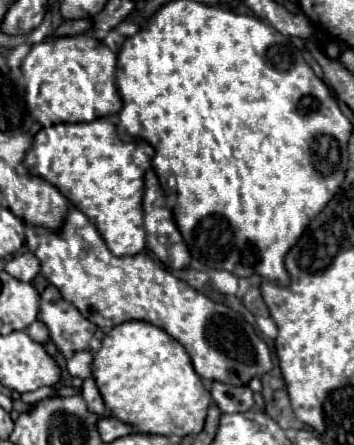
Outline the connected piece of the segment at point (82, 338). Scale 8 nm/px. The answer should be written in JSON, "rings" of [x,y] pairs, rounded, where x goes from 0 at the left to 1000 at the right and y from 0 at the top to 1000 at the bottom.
{"rings":[[[133,640],[116,658],[116,699],[105,717],[133,730],[144,766],[184,807],[206,802],[218,789],[246,789],[251,766],[274,744],[274,735],[184,676],[150,640]]]}

